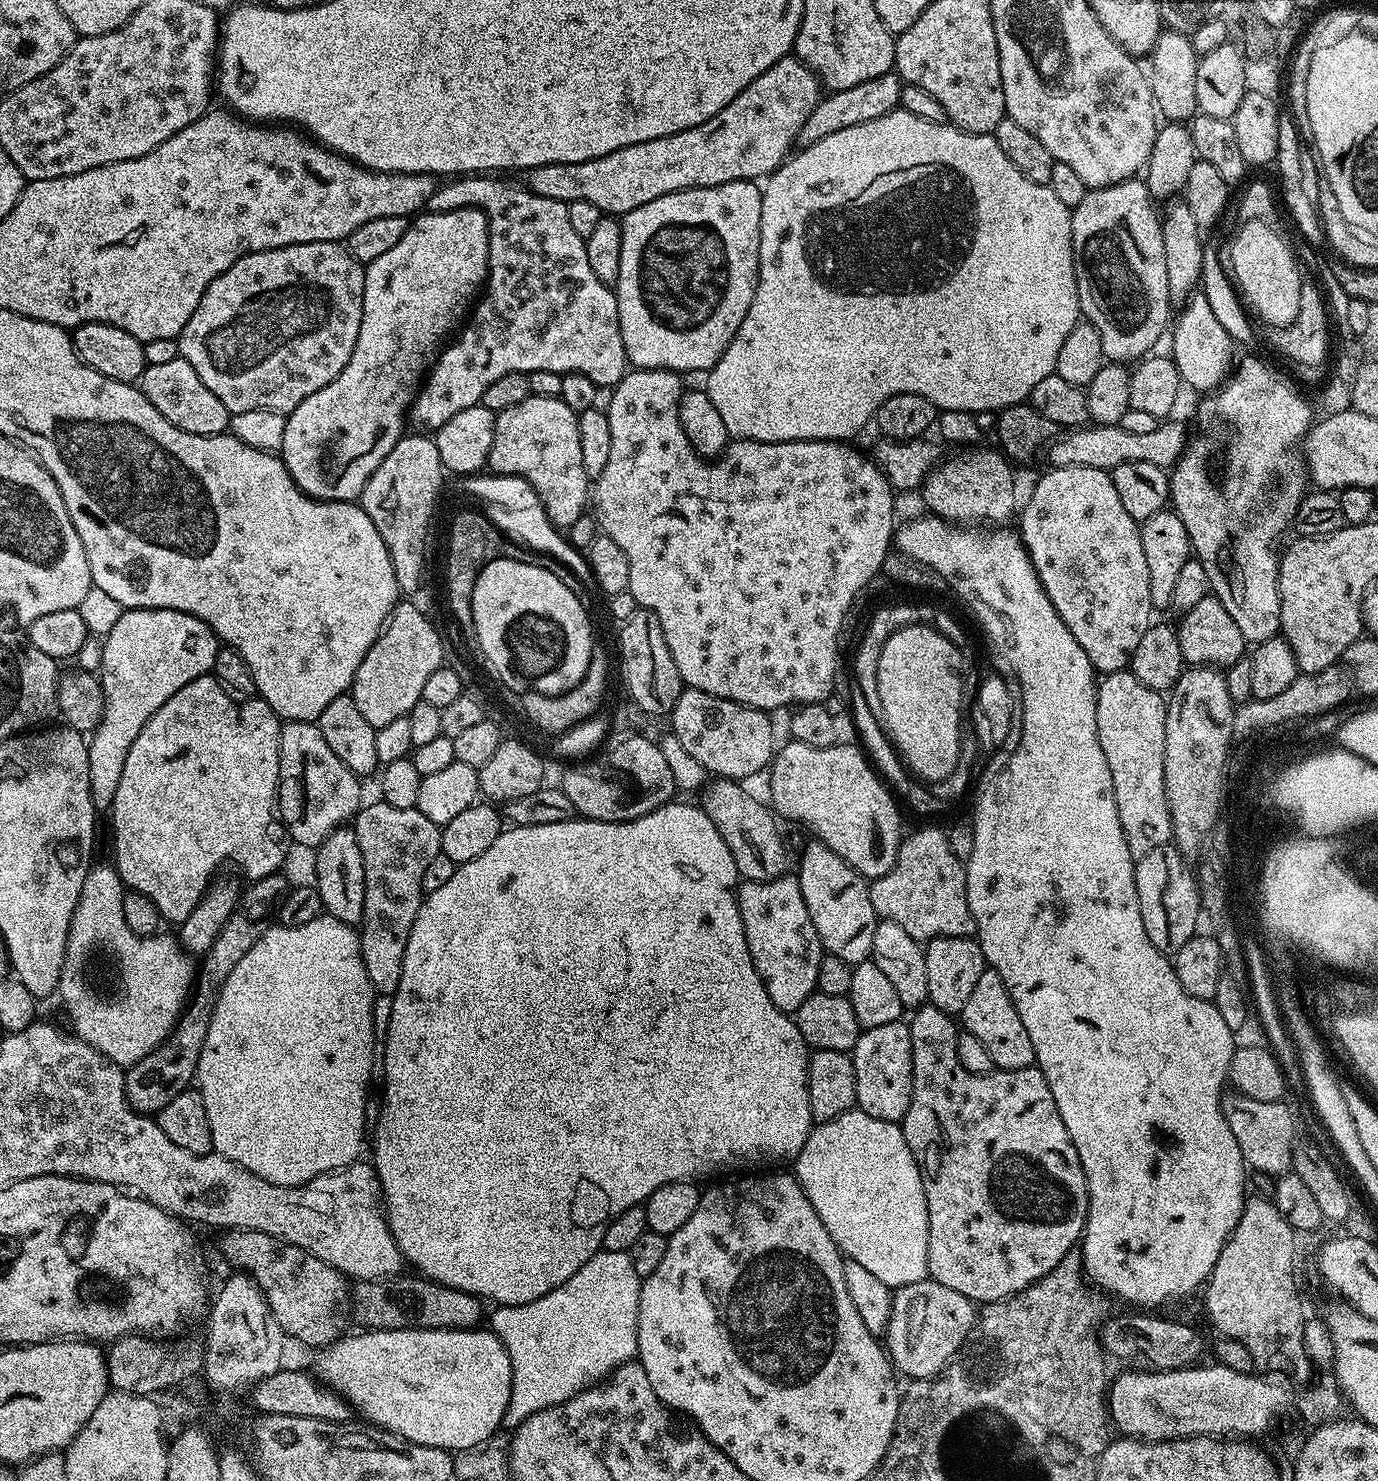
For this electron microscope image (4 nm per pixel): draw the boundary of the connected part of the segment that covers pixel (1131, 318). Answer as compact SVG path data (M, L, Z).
M1133 178L1105 188L1091 189L1082 198L1082 202L1071 209L1072 257L1080 310L1083 319L1092 324L1094 330L1098 330L1105 357L1112 362L1136 362L1149 355L1170 324L1166 246L1162 246L1161 217L1155 207L1157 205L1148 192L1147 183L1143 179Z

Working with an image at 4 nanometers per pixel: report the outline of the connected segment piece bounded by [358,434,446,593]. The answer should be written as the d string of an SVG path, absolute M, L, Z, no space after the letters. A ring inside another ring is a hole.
M405 434L400 437L394 450L382 458L382 466L370 474L358 497L360 507L366 510L370 522L378 526L378 534L382 534L386 550L390 550L396 587L401 593L418 591L424 580L426 555L422 552L421 537L424 537L425 521L428 520L433 497L442 493L446 477L444 463L438 458L435 439L428 434L416 435L420 436Z

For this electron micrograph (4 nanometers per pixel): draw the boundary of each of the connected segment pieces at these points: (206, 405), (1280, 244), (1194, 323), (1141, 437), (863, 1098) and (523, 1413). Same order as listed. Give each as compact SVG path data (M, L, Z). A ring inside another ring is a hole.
M178 358L174 362L162 362L159 366L149 364L140 375L138 387L146 394L146 398L150 398L154 410L158 410L166 422L178 426L178 430L203 436L218 436L229 431L230 413L226 406L222 406L218 394L212 393L206 382L198 378L190 362Z
M1247 225L1244 232L1234 232L1236 248L1231 248L1232 271L1235 287L1249 309L1256 311L1260 320L1269 324L1269 329L1286 327L1294 318L1298 318L1298 302L1300 301L1300 285L1302 281L1292 269L1297 253L1292 253L1290 245L1284 241L1283 235L1274 235L1261 227Z
M1200 290L1194 291L1179 310L1181 310L1180 317L1177 320L1175 317L1170 328L1170 336L1172 332L1170 355L1178 366L1181 381L1187 387L1189 384L1190 387L1197 388L1197 393L1207 394L1219 388L1229 375L1233 367L1234 343L1218 319L1214 318L1214 313L1210 310L1210 305Z
M1168 418L1157 423L1156 428L1146 434L1134 434L1130 430L1122 430L1119 424L1081 426L1061 431L1047 445L1046 453L1048 452L1049 460L1047 463L1054 468L1093 468L1108 472L1122 466L1122 462L1150 462L1150 466L1168 470L1180 459L1189 439L1189 433L1187 431L1184 433L1183 426L1176 421L1176 418Z
M898 1019L886 1022L886 1026L863 1029L850 1055L856 1079L856 1108L870 1114L870 1118L903 1121L912 1097L912 1051L907 1023Z
M599 1251L592 1255L590 1262L578 1270L562 1286L542 1294L534 1302L518 1306L505 1304L495 1309L491 1331L499 1336L510 1354L512 1367L512 1393L508 1409L504 1415L503 1427L515 1430L530 1414L546 1410L566 1402L584 1388L599 1384L621 1364L629 1363L637 1355L638 1346L638 1306L642 1277L634 1270L634 1262L626 1252Z

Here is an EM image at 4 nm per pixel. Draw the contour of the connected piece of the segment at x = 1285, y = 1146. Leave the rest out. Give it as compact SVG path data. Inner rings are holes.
M1239 1094L1225 1095L1222 1100L1224 1117L1242 1150L1242 1158L1249 1169L1265 1172L1269 1178L1283 1176L1292 1166L1292 1150L1298 1143L1292 1112L1284 1102L1258 1102Z

